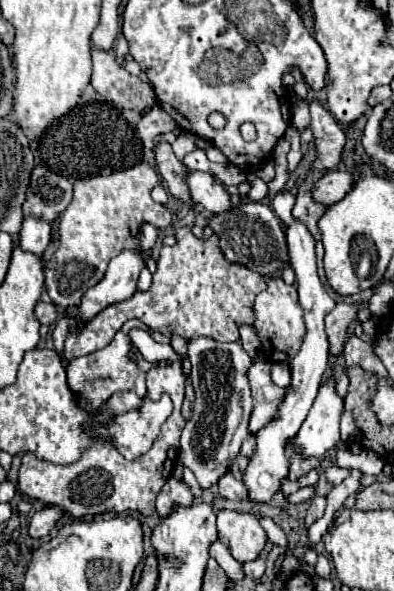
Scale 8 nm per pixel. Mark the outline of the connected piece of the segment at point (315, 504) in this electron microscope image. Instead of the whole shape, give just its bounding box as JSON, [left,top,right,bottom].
[305,497,325,527]

